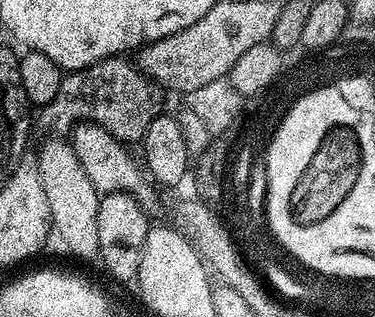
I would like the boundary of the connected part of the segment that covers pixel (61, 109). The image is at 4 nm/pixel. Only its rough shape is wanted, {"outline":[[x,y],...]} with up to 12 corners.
{"outline":[[125,57],[68,72],[42,125],[140,144],[163,91]]}

